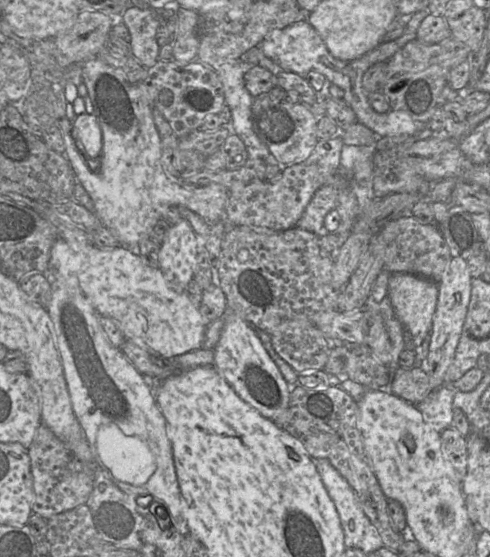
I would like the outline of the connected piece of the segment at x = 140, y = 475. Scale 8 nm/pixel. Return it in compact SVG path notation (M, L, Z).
M102 425L97 432L96 448L102 462L119 481L144 485L156 469L147 444L136 436L125 435L117 425Z

